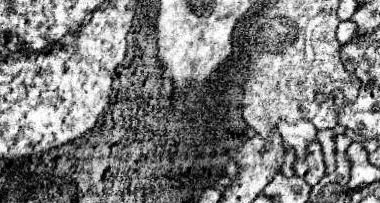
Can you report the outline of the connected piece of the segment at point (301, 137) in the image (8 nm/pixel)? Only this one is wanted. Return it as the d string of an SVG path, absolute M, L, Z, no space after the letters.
M279 121L277 129L281 133L283 143L291 145L295 155L301 159L305 157L305 149L311 141L317 139L317 129L313 127L313 123L309 121L297 121L297 123L287 123L287 121Z

